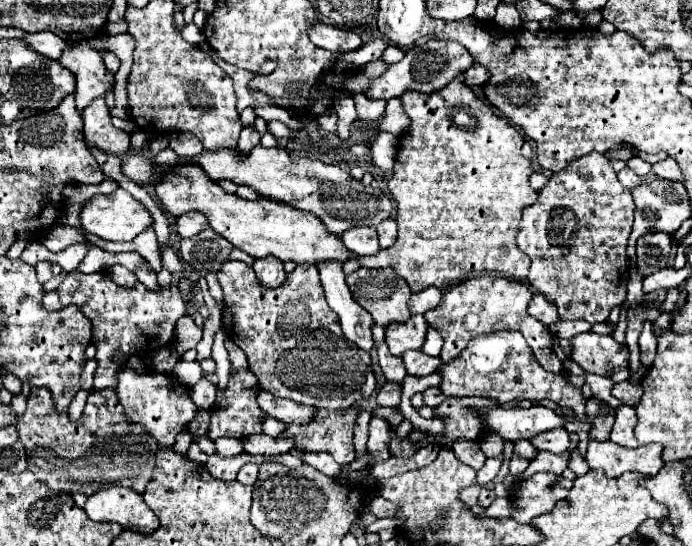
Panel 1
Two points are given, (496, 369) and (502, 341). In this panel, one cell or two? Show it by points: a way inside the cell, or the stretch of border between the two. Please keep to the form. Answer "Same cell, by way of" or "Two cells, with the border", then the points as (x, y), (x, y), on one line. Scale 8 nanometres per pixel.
Same cell, by way of (498, 355)

